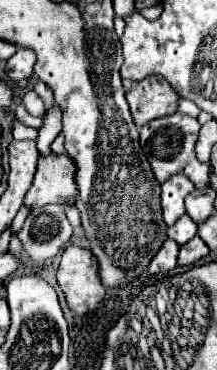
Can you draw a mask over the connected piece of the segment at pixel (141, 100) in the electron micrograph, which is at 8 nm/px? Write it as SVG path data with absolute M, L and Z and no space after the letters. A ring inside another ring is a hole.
M147 76L127 92L127 102L135 124L143 126L149 120L177 112L179 94L169 88L167 80L161 76Z

